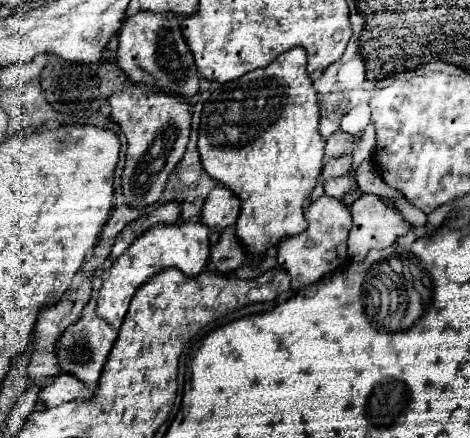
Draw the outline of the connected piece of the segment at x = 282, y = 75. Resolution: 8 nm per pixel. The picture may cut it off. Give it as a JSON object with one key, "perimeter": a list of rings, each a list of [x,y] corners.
{"perimeter":[[[293,47],[271,65],[225,83],[219,91],[211,91],[205,101],[197,143],[201,165],[215,181],[239,195],[241,215],[235,225],[237,237],[255,257],[263,255],[267,245],[277,245],[279,239],[301,233],[307,225],[303,205],[323,169],[325,141],[319,133],[319,117],[319,95],[315,95],[311,75],[307,73],[307,51],[303,47]]]}

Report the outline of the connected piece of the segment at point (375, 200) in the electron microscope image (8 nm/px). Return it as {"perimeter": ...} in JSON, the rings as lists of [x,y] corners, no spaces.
{"perimeter":[[[363,193],[359,199],[355,199],[351,203],[349,211],[353,217],[353,225],[351,225],[351,231],[347,237],[347,253],[355,263],[361,261],[369,249],[385,249],[399,237],[413,231],[413,225],[403,219],[401,211],[397,209],[397,205],[393,201],[373,195],[373,193]]]}

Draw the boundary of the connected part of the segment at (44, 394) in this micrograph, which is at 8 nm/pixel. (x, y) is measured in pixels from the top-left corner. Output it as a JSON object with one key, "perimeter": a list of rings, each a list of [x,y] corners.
{"perimeter":[[[63,373],[59,377],[53,377],[41,389],[41,395],[39,395],[39,399],[43,399],[45,407],[57,407],[57,405],[69,403],[73,399],[87,401],[91,397],[93,397],[93,391],[85,383],[79,383],[77,379],[71,379],[71,375],[63,375]]]}

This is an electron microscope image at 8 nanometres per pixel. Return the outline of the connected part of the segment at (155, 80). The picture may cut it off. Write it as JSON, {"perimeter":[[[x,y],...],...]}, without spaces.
{"perimeter":[[[137,11],[133,17],[123,19],[117,33],[117,63],[133,83],[147,83],[171,93],[193,97],[199,89],[199,71],[193,55],[181,33],[181,17],[171,13]]]}

